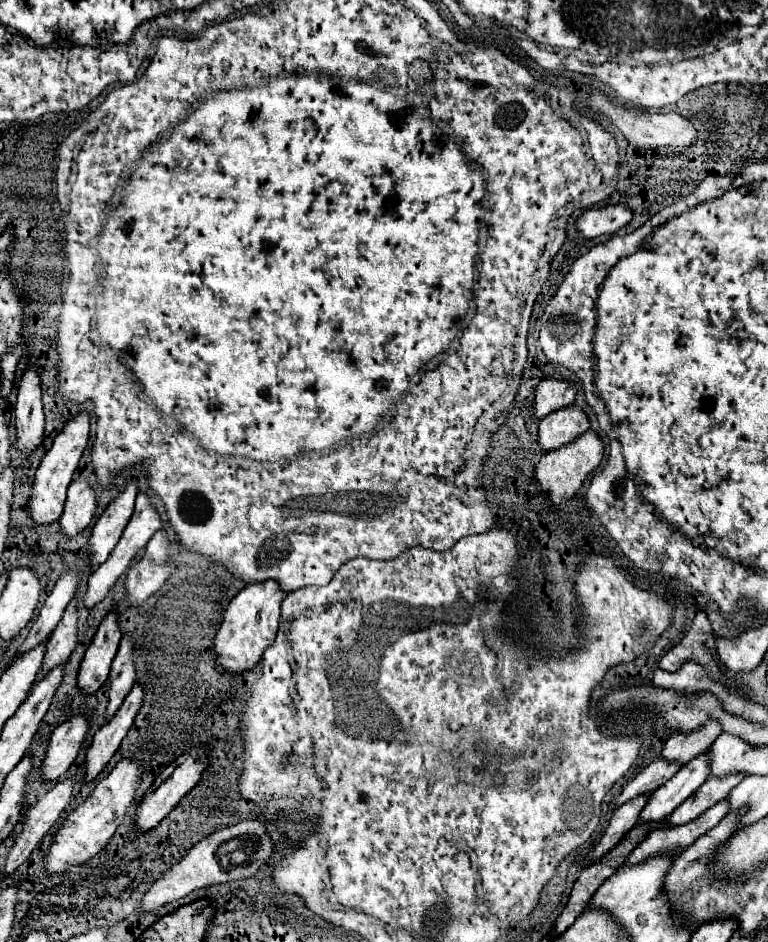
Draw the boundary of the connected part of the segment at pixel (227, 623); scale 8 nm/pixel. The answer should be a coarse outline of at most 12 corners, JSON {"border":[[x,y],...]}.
{"border":[[240,590],[214,638],[220,674],[252,670],[272,646],[286,592]]}

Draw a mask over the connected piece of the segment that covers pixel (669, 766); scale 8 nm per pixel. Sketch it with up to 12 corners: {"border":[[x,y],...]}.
{"border":[[656,758],[632,778],[618,806],[652,794],[680,770],[680,762]]}

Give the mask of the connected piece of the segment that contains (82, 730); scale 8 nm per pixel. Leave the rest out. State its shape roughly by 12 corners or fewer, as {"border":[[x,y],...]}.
{"border":[[60,724],[48,742],[40,778],[56,780],[74,762],[90,724]]}

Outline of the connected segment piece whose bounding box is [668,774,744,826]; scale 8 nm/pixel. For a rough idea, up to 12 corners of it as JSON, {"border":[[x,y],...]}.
{"border":[[744,774],[708,778],[676,812],[668,826],[692,822],[724,800]]}

